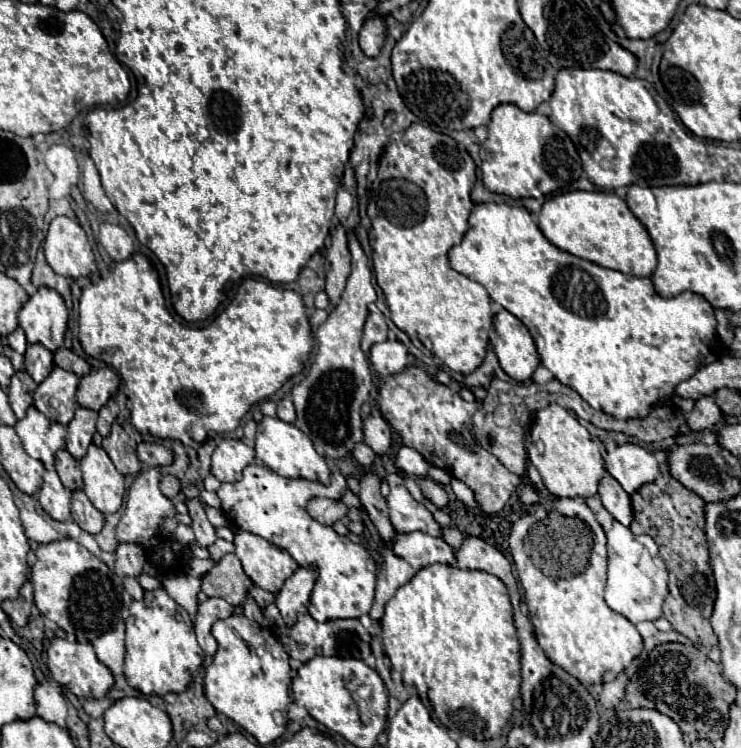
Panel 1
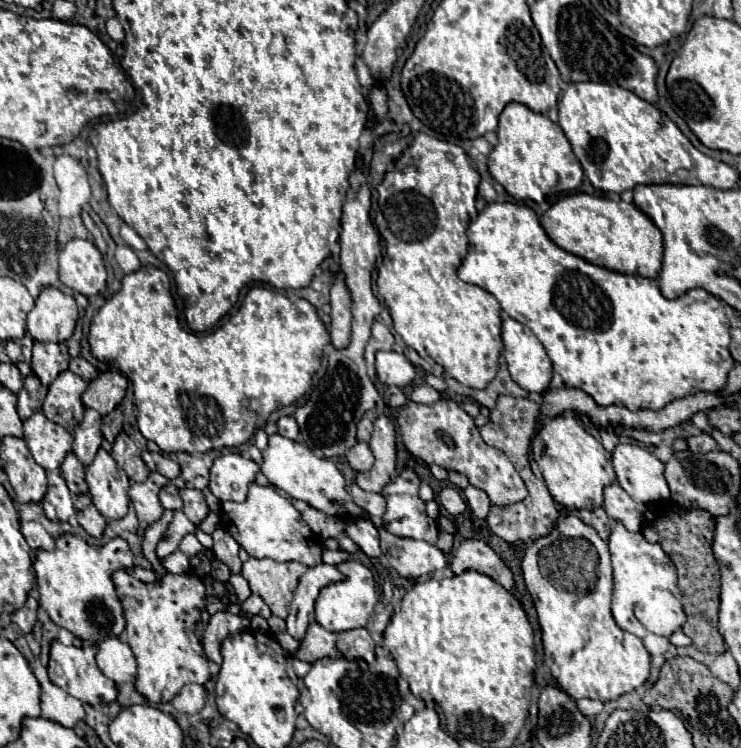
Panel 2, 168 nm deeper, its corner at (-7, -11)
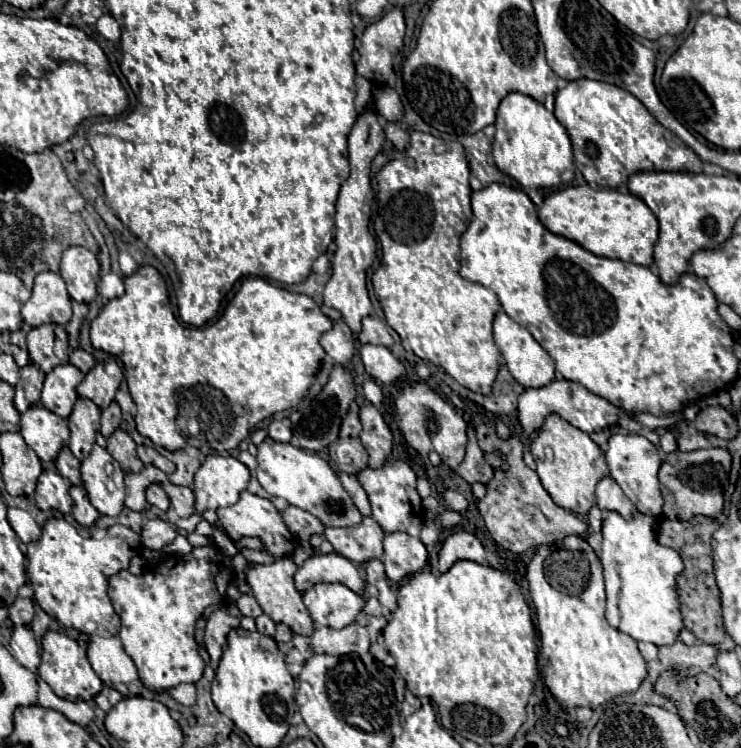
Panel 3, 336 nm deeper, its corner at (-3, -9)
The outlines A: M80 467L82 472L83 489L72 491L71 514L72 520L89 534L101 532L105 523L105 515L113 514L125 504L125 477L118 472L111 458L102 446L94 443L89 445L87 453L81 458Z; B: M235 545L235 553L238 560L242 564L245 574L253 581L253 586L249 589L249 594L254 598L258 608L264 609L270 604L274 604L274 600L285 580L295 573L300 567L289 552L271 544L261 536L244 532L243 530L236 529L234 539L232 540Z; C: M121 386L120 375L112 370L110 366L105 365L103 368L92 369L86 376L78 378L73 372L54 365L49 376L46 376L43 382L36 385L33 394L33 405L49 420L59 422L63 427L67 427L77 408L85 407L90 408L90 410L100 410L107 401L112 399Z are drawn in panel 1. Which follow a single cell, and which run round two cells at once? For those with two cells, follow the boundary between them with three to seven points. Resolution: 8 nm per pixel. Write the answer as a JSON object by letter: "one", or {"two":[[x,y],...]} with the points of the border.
{"A":{"two":[[82,489],[88,499],[104,515]]},"B":{"two":[[253,585],[262,587],[275,595]]},"C":{"two":[[80,378],[75,393],[75,399],[80,406]]}}

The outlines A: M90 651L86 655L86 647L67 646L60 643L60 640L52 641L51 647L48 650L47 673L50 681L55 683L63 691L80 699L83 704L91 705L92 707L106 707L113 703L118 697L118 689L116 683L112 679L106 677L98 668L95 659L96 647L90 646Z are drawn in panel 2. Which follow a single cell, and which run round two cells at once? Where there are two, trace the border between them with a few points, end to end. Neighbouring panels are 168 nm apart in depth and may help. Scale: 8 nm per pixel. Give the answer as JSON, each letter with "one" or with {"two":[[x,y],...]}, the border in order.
{"A":"one"}

